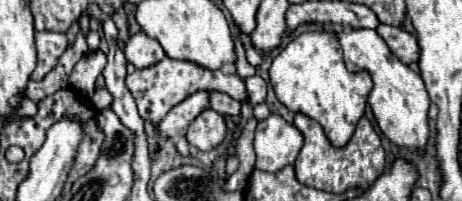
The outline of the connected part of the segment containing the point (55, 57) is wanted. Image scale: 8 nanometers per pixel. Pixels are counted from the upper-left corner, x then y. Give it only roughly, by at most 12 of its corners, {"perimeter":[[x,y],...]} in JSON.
{"perimeter":[[36,32],[38,64],[42,80],[68,48],[62,32]]}

